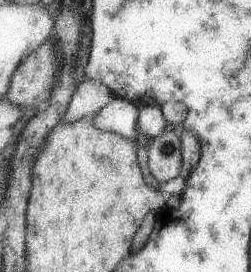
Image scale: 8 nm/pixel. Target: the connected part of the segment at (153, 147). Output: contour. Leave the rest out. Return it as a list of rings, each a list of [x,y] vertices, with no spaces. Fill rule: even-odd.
[[[172,130],[152,139],[149,149],[149,170],[159,181],[171,181],[179,177],[184,166],[182,138]]]

